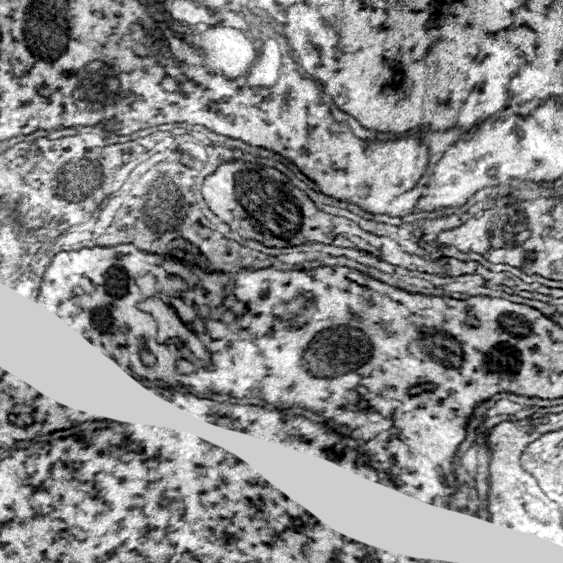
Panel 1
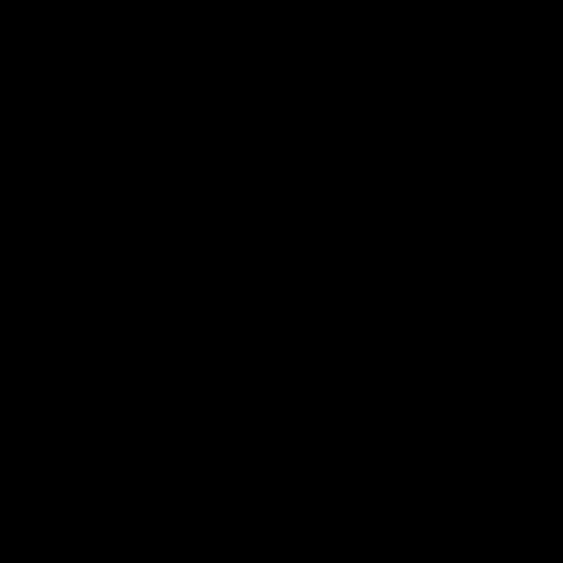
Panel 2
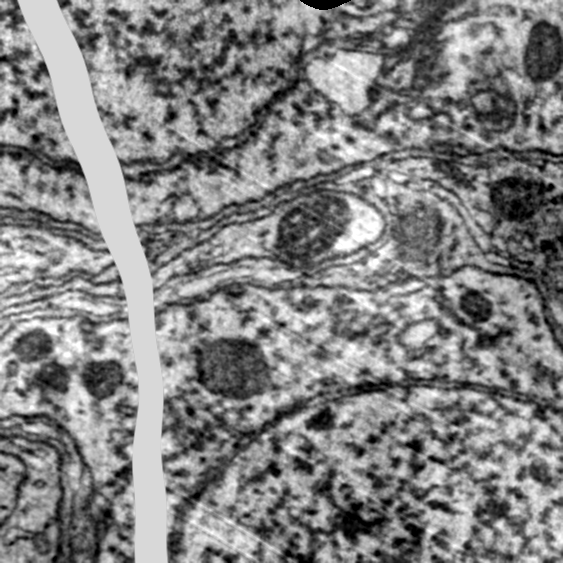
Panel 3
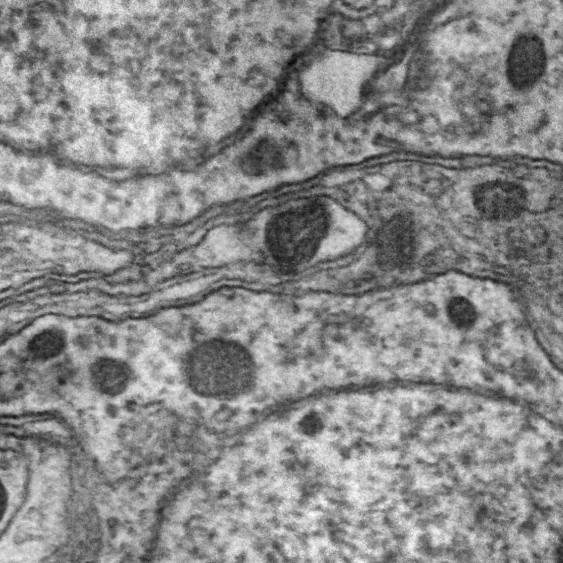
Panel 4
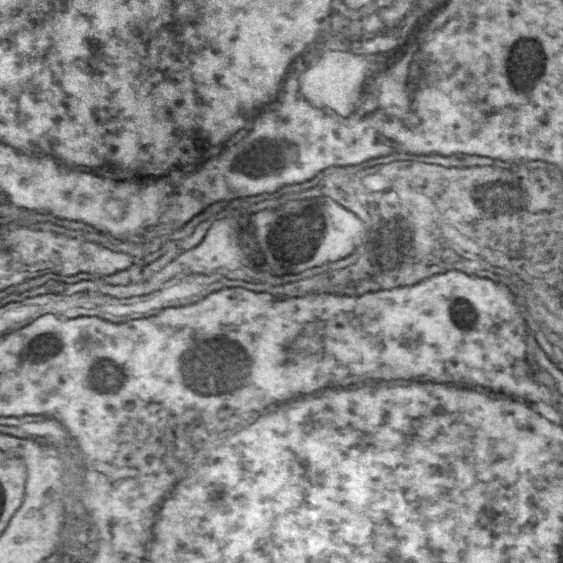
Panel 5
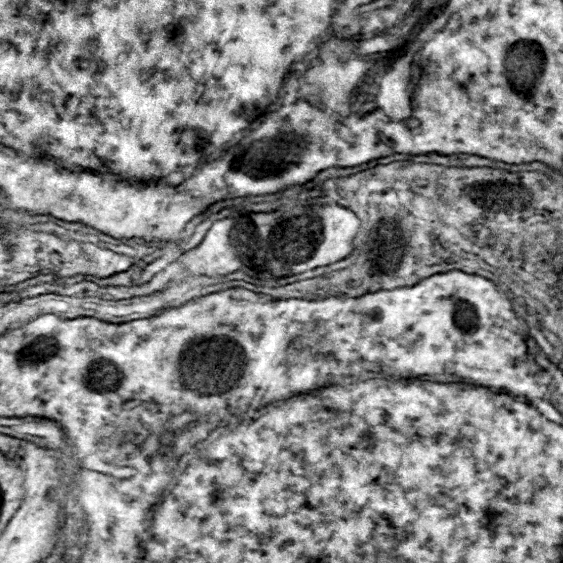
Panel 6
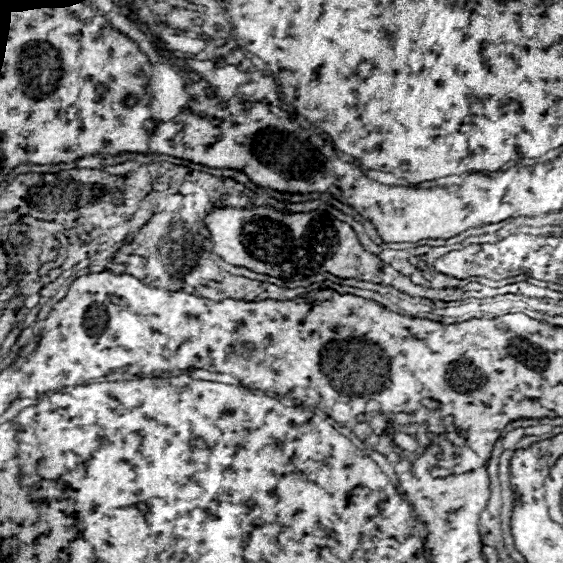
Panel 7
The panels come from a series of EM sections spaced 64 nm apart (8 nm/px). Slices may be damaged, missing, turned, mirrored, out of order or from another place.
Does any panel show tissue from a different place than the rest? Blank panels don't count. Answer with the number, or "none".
none

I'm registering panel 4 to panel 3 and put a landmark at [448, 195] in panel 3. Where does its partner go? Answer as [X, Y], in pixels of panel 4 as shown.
[431, 199]

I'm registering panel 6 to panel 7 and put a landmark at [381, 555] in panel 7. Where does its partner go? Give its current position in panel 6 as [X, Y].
[181, 555]

